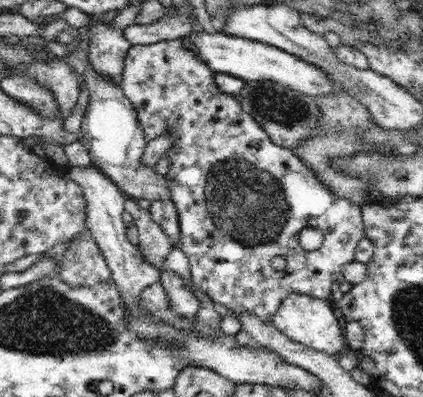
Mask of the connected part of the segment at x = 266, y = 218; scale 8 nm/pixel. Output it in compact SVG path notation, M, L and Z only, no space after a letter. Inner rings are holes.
M175 38L171 41L158 41L157 43L132 44L131 49L125 55L120 80L125 96L129 97L138 112L141 126L143 126L147 135L147 141L156 137L157 133L163 133L167 129L179 135L179 145L171 152L173 161L168 176L174 179L172 183L172 201L179 211L179 218L181 218L181 230L183 230L181 231L181 248L187 254L191 264L191 285L193 285L193 289L208 294L213 301L217 302L218 308L224 308L225 310L232 308L235 311L250 309L251 311L262 312L265 316L269 316L272 311L276 311L282 299L285 299L291 291L309 293L319 300L331 301L333 281L342 280L344 267L354 260L357 246L366 236L365 225L362 221L362 207L352 203L349 197L333 191L330 185L324 182L320 174L313 171L315 167L311 167L309 163L299 159L295 155L295 151L285 149L273 142L265 129L249 113L243 110L241 103L236 102L233 95L228 95L219 90L214 77L215 73L211 72L205 63L199 61L199 58L193 52L187 50L181 44L180 38ZM307 227L317 229L323 234L321 245L315 247L315 249L307 249L301 243L300 235L303 229ZM277 255L282 255L288 263L282 271L271 268L271 259Z

